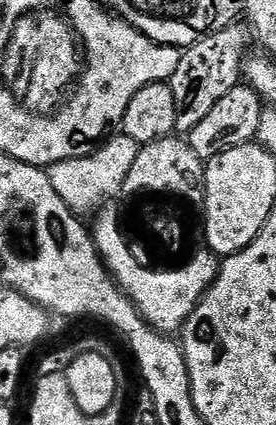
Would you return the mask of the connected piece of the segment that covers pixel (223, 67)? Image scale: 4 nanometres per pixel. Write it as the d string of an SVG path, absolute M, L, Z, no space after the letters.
M230 26L212 36L205 36L190 48L184 49L179 70L169 79L168 86L175 94L177 107L177 132L188 134L211 114L217 102L222 101L232 88L243 80L243 65L247 60L249 36L241 26Z

